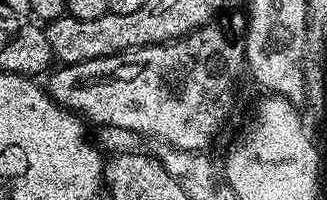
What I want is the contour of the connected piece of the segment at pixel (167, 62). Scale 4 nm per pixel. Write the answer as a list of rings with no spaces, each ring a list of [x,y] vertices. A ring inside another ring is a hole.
[[[216,26],[199,27],[197,31],[191,31],[189,35],[170,43],[151,43],[149,47],[135,47],[117,55],[57,66],[47,76],[46,90],[60,107],[72,111],[89,124],[101,123],[104,127],[149,135],[155,141],[169,143],[183,151],[207,152],[224,118],[232,111],[232,90],[236,87],[240,67],[242,71],[245,66],[243,42],[239,38],[231,39]]]

